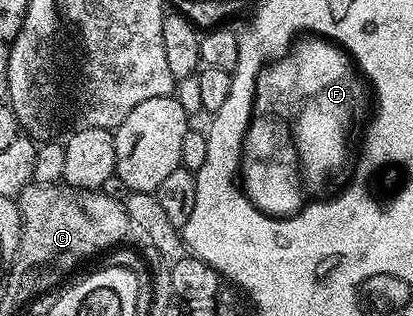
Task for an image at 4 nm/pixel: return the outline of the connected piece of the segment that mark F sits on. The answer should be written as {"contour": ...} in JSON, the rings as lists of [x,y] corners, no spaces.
{"contour":[[[302,35],[295,40],[289,51],[278,58],[277,61],[270,62],[263,68],[259,78],[254,82],[254,111],[250,119],[250,125],[246,128],[246,137],[242,140],[242,160],[240,162],[240,185],[244,190],[250,202],[264,214],[276,218],[293,217],[295,213],[299,213],[307,204],[306,189],[302,186],[302,173],[298,170],[298,152],[302,149],[302,129],[322,129],[322,169],[318,169],[314,173],[314,177],[318,181],[326,181],[342,164],[346,161],[346,148],[350,145],[350,140],[354,137],[354,132],[358,129],[358,120],[362,117],[362,104],[366,101],[366,93],[362,90],[364,86],[363,78],[360,76],[359,70],[356,68],[351,56],[342,48],[341,45],[335,45],[333,41],[317,35]]]}

